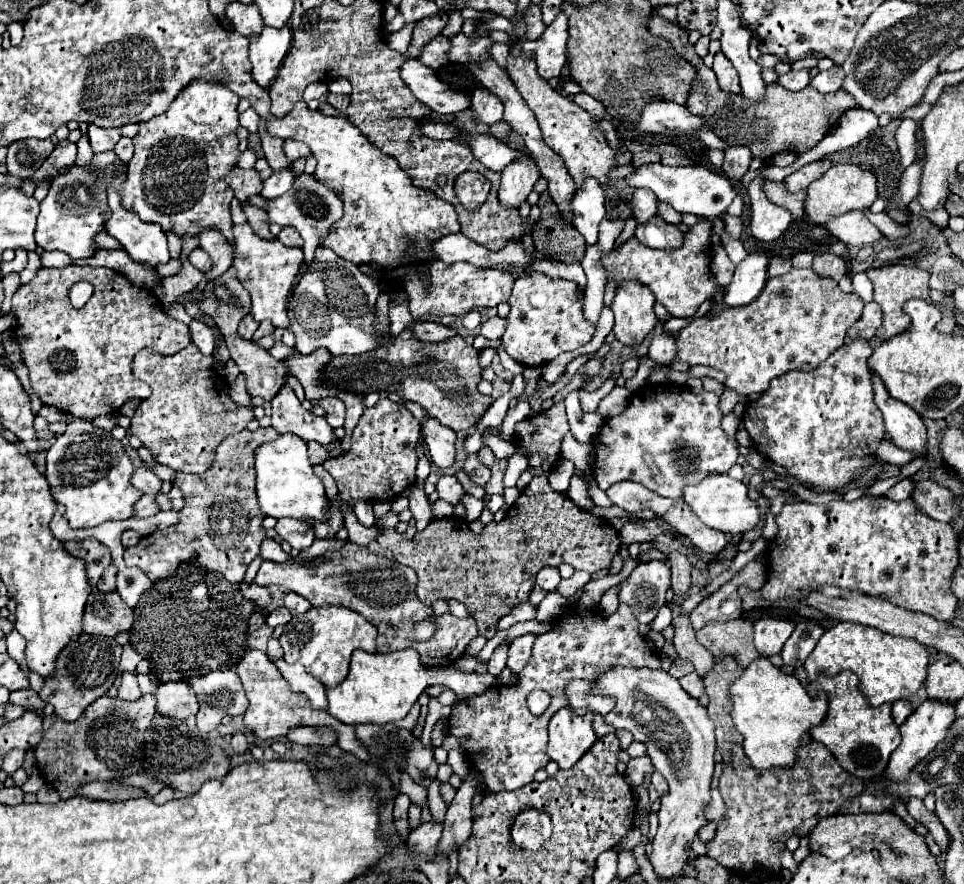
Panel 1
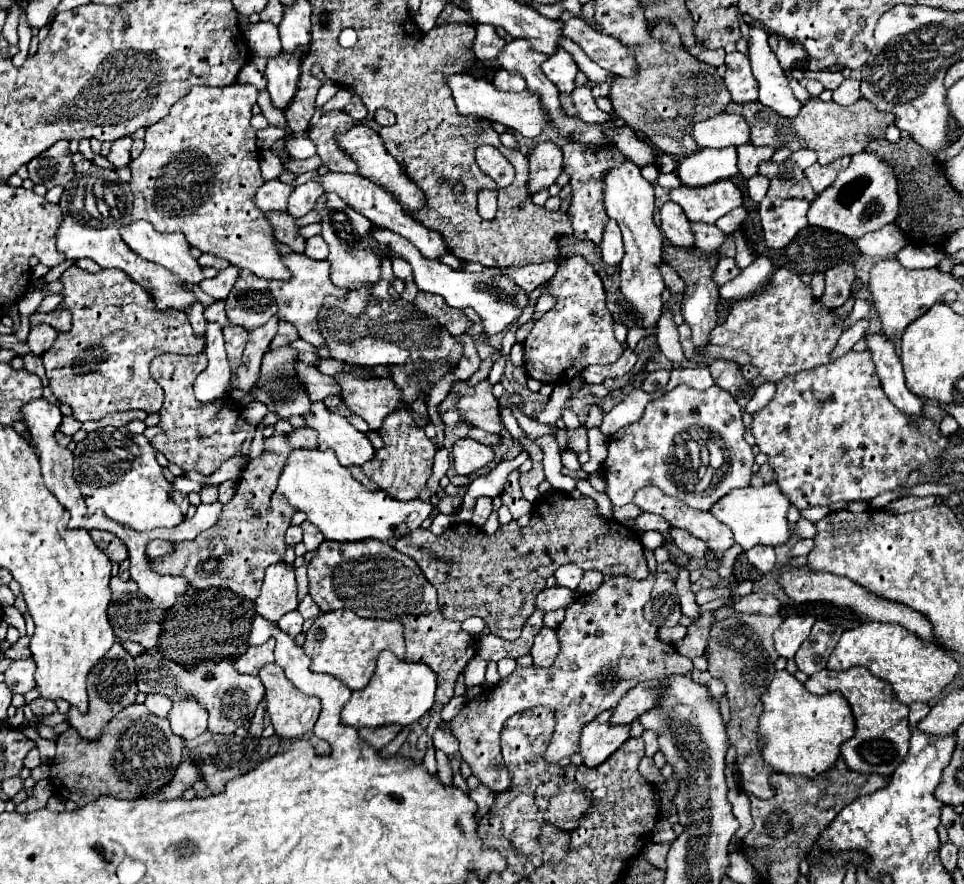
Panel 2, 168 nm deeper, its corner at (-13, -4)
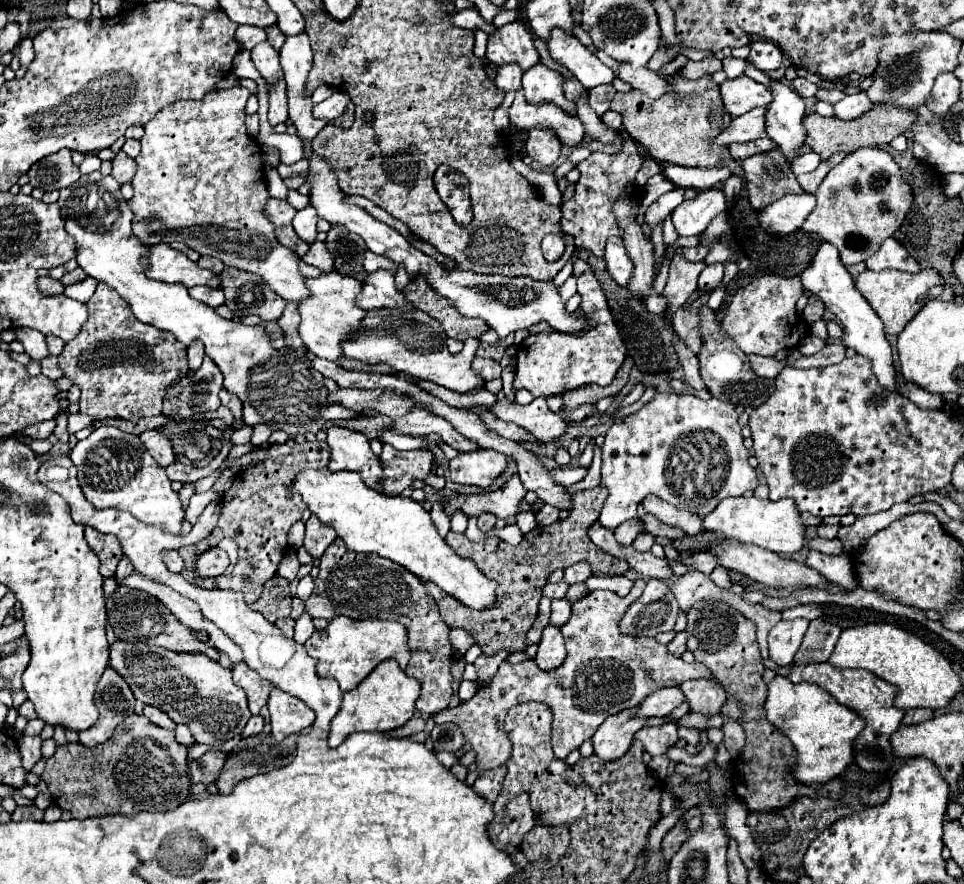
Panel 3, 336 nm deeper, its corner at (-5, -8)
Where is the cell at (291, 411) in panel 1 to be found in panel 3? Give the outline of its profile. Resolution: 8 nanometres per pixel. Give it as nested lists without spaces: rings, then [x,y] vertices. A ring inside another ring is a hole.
[[[330,426],[328,446],[332,450],[328,470],[352,470],[358,472],[366,486],[382,492],[382,466],[380,458],[370,450],[370,440],[362,432],[354,432],[340,426]]]

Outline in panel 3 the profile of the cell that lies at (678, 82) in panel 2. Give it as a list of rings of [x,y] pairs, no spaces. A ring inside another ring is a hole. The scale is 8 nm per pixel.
[[[674,74],[668,80],[672,80],[672,86],[676,86],[676,96],[668,94],[660,100],[652,100],[642,90],[630,90],[626,94],[616,92],[610,110],[622,114],[622,128],[632,136],[632,140],[644,144],[658,162],[698,168],[728,166],[732,174],[744,180],[744,170],[730,156],[728,148],[716,146],[712,142],[712,138],[716,138],[716,134],[720,134],[720,130],[724,130],[724,126],[728,126],[728,122],[732,120],[728,110],[724,110],[718,84],[714,84],[712,76],[688,80],[680,74]]]

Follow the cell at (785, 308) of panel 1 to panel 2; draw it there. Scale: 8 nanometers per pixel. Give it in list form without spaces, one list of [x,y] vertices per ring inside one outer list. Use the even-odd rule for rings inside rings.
[[[778,268],[758,296],[734,304],[726,322],[710,332],[708,342],[746,352],[750,364],[760,370],[760,378],[776,384],[788,374],[828,364],[848,316],[838,316],[836,310],[820,306],[810,286],[788,268]]]

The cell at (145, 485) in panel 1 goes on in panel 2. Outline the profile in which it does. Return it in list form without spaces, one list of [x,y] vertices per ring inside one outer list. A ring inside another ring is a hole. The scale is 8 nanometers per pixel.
[[[178,476],[178,478],[174,478],[174,482],[172,482],[172,490],[178,490],[178,492],[182,492],[182,494],[188,494],[188,492],[192,492],[192,490],[198,492],[198,490],[200,490],[200,484]]]

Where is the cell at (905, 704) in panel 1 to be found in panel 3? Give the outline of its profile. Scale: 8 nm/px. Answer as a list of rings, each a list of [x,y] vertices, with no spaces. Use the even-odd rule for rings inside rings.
[[[912,708],[912,710],[906,710],[906,716],[902,718],[902,724],[920,724],[920,722],[926,722],[926,720],[932,720],[932,718],[934,718],[932,710]]]

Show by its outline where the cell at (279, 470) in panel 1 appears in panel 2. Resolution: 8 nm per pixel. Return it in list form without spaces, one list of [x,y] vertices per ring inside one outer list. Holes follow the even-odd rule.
[[[292,450],[288,462],[284,464],[284,470],[280,472],[278,492],[296,512],[304,512],[306,520],[316,524],[326,540],[338,542],[376,538],[392,546],[396,538],[420,528],[420,524],[432,514],[430,502],[402,502],[390,498],[384,490],[370,492],[352,478],[348,468],[338,464],[332,450]]]

